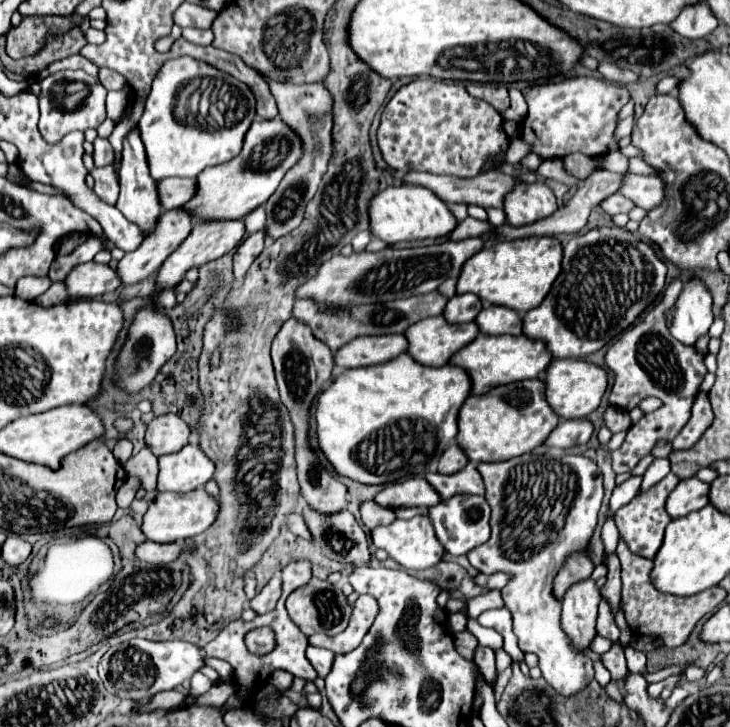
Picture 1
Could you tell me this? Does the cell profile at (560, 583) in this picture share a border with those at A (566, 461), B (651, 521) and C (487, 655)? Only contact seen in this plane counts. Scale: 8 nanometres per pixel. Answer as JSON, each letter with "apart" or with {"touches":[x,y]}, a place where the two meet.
{"A":{"touches":[562,569]},"B":"apart","C":"apart"}

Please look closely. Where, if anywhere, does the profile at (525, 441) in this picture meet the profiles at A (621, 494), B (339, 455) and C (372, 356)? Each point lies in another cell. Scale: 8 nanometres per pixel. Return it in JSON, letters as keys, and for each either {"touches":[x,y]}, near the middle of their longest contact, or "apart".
{"A":"apart","B":{"touches":[457,417]},"C":"apart"}

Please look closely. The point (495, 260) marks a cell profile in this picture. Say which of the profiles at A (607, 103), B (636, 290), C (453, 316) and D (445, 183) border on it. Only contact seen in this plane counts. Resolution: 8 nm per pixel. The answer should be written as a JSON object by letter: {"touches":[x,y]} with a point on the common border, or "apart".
{"A":"apart","B":{"touches":[552,284]},"C":{"touches":[473,294]},"D":"apart"}

